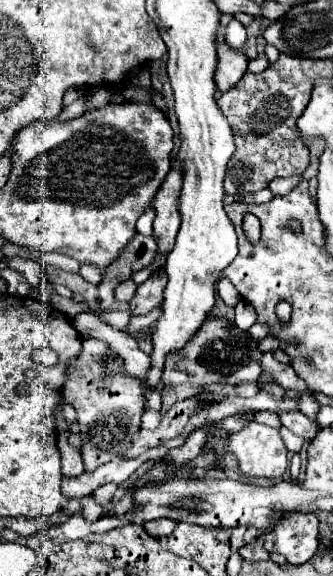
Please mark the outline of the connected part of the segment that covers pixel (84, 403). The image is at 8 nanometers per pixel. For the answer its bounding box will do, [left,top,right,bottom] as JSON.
[62,338,144,472]

